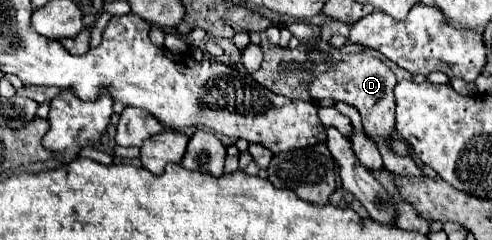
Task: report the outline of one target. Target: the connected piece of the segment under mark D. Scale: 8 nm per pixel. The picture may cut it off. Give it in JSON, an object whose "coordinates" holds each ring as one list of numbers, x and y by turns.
{"coordinates":[[363,52,363,54,345,56,327,74,317,76,311,82,309,92,315,100,333,98,333,100,355,106,363,116,363,130,367,132,369,140,377,146,391,148,391,142,395,140,395,136,393,136,393,132,395,132,395,98,393,98,395,84,397,84,397,80,395,80,395,74,391,72,391,68,387,64,383,64,379,58]]}

